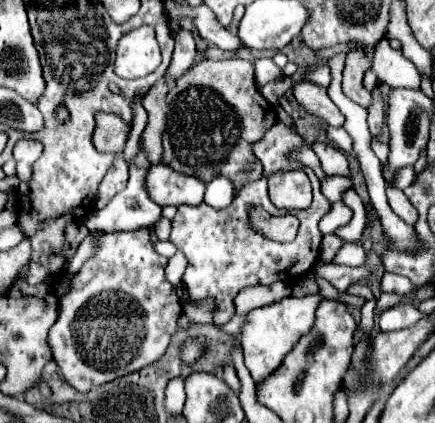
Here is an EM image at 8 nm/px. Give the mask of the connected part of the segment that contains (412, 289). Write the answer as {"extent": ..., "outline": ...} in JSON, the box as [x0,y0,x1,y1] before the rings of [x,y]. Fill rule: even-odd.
{"extent":[382,273,418,295],"outline":[[[384,273],[382,277],[382,291],[392,291],[398,295],[412,295],[418,291],[418,285],[414,285],[408,277],[396,275],[396,273]]]}

